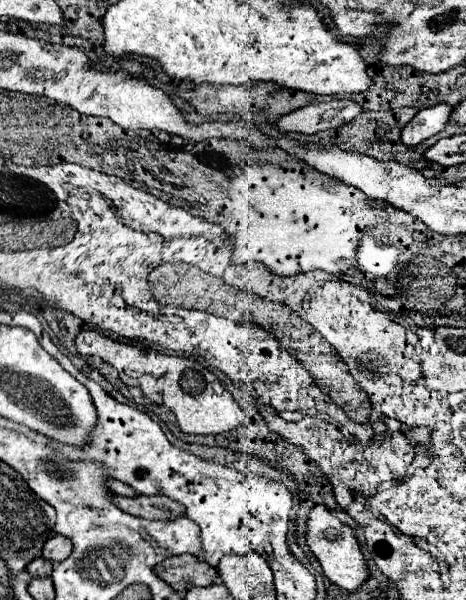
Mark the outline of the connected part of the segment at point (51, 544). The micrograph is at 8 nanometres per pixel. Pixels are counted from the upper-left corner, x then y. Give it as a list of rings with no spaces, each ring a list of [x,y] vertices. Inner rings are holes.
[[[53,536],[47,540],[47,544],[43,546],[43,558],[49,562],[61,562],[63,558],[67,558],[71,554],[71,540],[63,538],[63,536]]]

